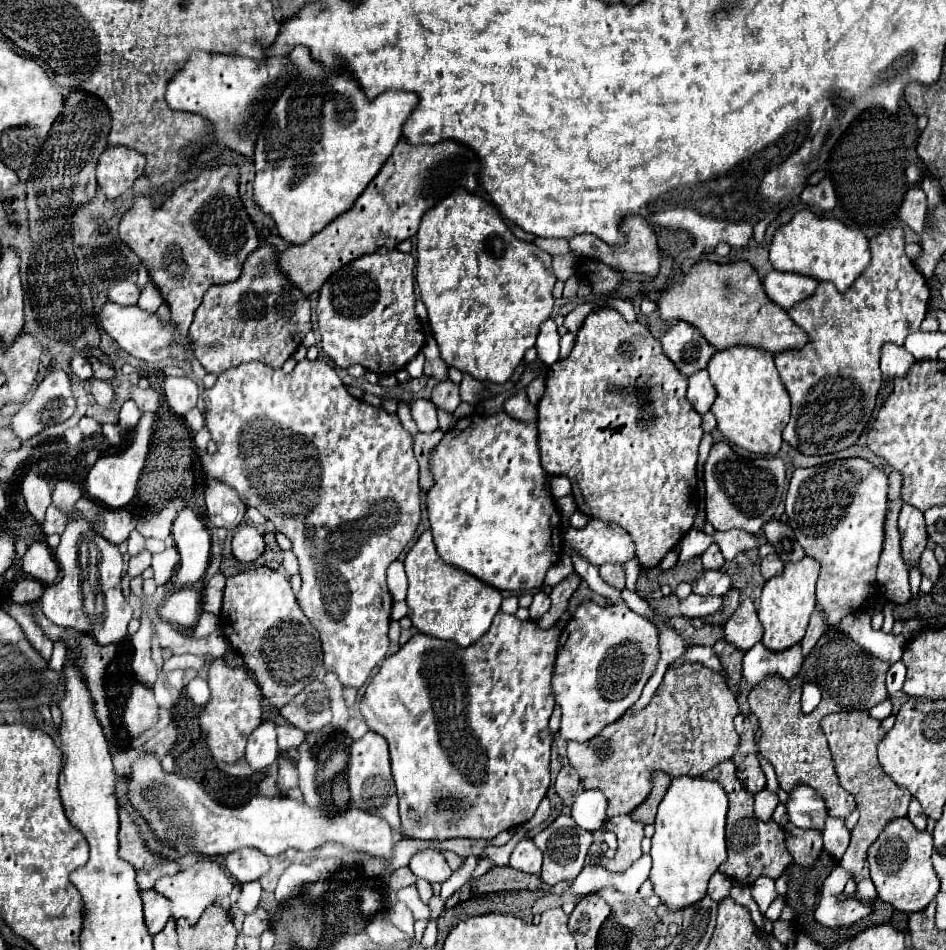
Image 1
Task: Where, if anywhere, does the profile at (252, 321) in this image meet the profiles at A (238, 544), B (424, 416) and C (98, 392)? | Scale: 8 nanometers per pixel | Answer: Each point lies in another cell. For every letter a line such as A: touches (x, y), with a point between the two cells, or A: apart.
A: apart
B: apart
C: apart

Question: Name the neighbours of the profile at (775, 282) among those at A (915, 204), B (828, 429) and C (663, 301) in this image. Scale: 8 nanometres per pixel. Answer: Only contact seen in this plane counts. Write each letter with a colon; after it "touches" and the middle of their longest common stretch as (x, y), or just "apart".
A: apart
B: touches (804, 298)
C: touches (768, 296)

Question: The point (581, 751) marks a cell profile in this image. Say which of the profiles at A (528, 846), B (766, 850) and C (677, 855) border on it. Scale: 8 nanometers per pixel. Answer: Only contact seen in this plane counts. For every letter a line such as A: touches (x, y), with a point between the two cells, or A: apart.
A: apart
B: touches (714, 765)
C: touches (687, 775)

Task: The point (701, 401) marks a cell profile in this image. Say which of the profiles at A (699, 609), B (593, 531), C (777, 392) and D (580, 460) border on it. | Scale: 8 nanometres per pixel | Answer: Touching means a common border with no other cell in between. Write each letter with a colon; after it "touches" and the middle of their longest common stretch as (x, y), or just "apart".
A: apart
B: apart
C: touches (714, 387)
D: touches (688, 400)

